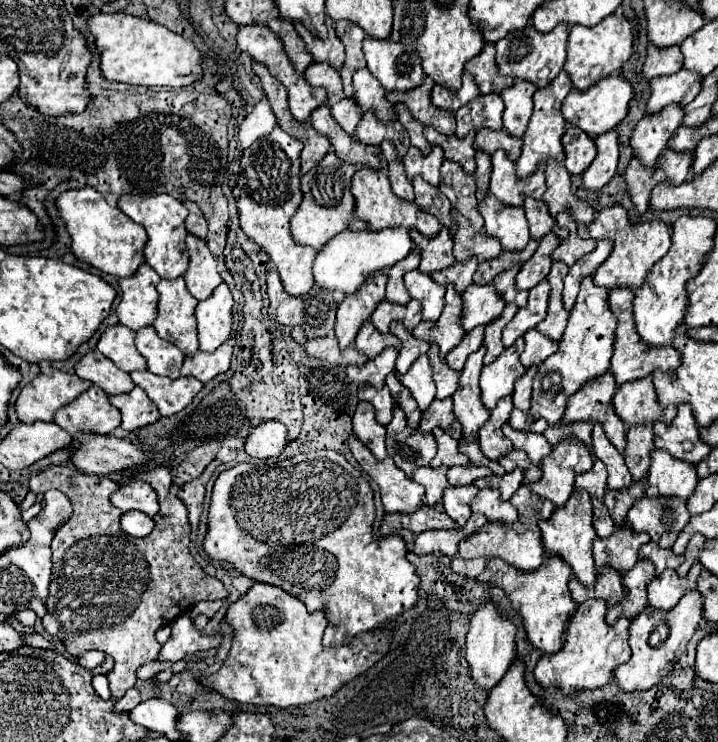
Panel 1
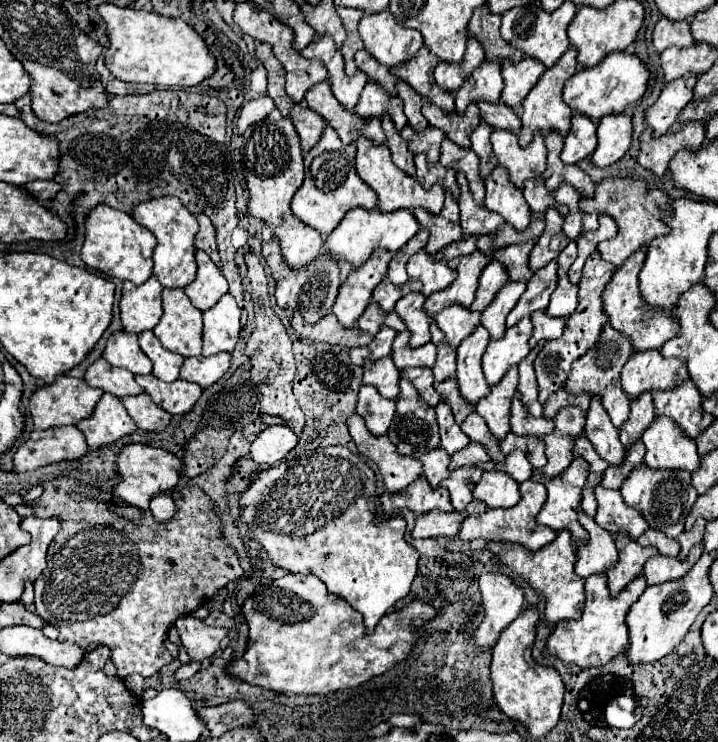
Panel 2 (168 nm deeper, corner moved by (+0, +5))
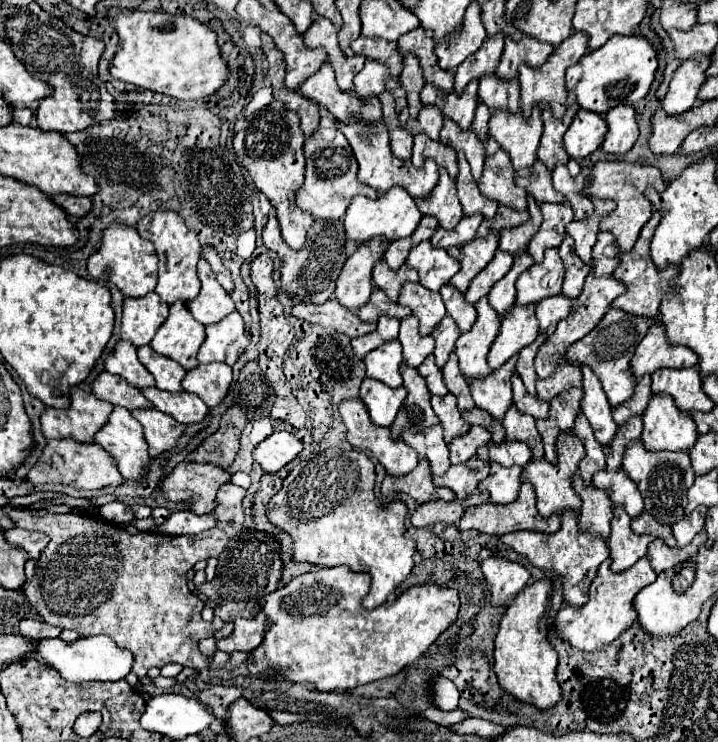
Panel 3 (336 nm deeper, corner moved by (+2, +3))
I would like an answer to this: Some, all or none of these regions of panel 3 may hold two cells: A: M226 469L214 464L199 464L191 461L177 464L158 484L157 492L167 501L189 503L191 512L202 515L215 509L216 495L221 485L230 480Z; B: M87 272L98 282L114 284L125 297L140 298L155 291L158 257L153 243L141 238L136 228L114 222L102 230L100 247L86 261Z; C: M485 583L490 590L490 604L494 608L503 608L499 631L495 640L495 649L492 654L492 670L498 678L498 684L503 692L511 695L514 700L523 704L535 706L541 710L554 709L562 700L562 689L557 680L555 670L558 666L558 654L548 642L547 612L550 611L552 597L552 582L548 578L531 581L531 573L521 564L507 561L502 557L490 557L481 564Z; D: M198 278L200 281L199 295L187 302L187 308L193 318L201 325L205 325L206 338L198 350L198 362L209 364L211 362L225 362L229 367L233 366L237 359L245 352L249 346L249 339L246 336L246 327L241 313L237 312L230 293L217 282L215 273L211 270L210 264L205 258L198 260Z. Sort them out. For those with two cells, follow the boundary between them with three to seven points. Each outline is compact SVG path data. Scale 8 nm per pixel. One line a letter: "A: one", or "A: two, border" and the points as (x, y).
A: one
B: one
C: two, border (531, 581), (516, 595), (504, 609)
D: two, border (235, 309), (219, 321), (205, 325)

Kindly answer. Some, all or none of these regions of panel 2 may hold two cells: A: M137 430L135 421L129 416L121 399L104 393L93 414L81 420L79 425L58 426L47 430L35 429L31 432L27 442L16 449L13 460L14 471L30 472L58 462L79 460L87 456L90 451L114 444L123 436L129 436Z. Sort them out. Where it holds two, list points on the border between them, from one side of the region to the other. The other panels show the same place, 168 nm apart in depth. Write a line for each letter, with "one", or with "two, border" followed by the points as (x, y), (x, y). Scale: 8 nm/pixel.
A: two, border (77, 425), (76, 427), (84, 436), (90, 450)

